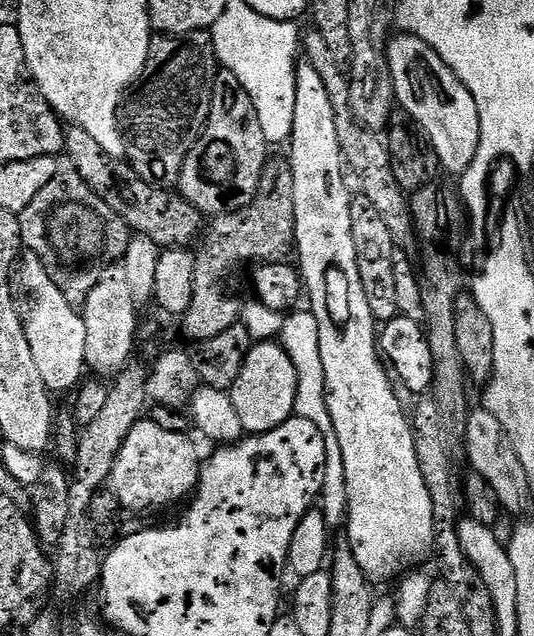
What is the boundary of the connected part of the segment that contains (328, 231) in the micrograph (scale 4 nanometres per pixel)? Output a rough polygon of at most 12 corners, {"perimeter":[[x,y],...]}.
{"perimeter":[[297,65],[296,267],[371,585],[431,559],[432,498],[360,286],[336,116]]}

